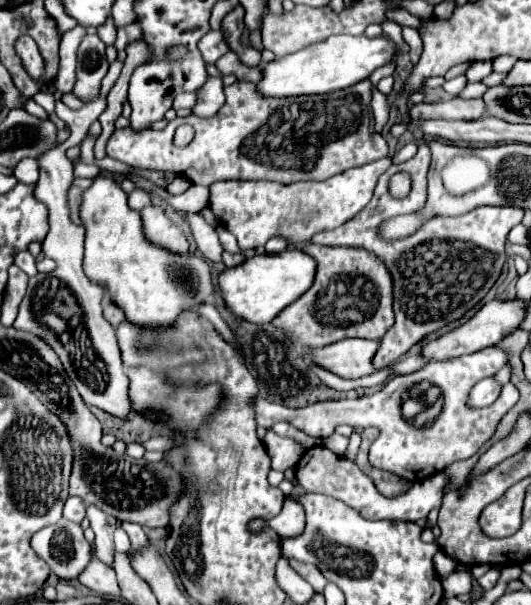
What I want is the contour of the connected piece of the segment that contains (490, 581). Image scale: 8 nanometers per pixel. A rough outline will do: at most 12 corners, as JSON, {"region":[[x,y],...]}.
{"region":[[491,567],[477,579],[483,589],[495,587],[499,571]]}

